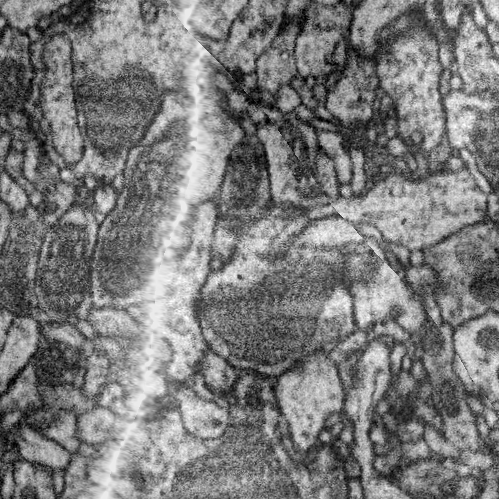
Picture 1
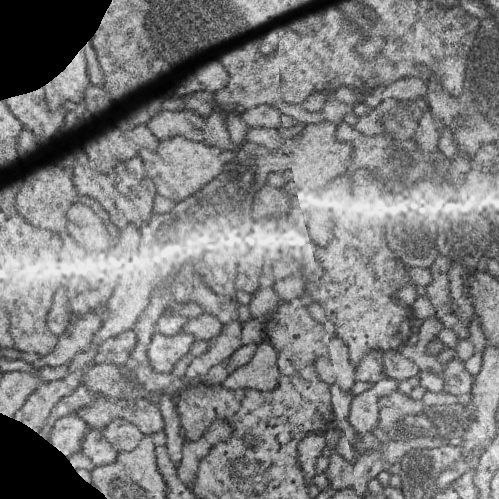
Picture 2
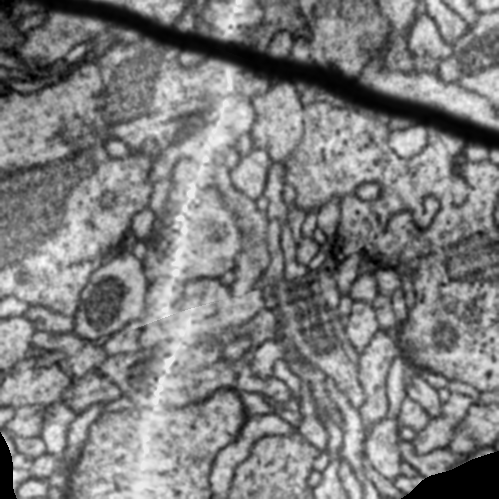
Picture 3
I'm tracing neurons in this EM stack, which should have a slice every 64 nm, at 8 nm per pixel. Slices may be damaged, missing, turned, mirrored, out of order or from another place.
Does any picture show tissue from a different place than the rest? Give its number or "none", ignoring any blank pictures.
1

